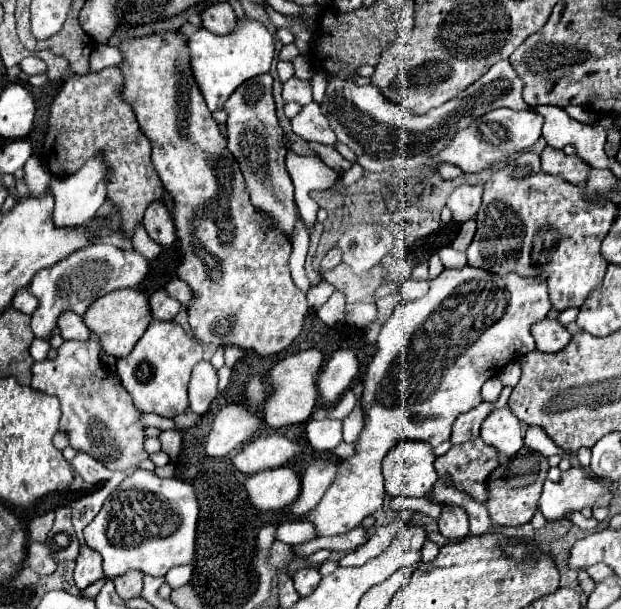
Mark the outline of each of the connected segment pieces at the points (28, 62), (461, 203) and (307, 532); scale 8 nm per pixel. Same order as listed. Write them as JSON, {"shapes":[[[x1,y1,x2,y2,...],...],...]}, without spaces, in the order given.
{"shapes":[[[28,56,20,62,22,70,28,74,28,76,34,76,34,74,44,74,46,72,46,64,42,60,38,60,36,56]],[[460,186,456,188,446,206,452,212,452,218,460,224,472,220,480,208,480,198,482,198,482,186]],[[306,520,284,522,284,526,280,526,276,532,276,540,282,540,282,542,292,544,292,546,310,542,314,538,316,538,316,528,314,528,314,524,310,524]]]}

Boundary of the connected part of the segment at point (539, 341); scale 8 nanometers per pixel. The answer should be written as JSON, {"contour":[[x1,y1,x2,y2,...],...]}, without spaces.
{"contour":[[548,318,532,326,532,336,536,340,536,350,546,354,554,354,560,348,566,348,570,342,568,330,562,324,558,324,558,320]]}

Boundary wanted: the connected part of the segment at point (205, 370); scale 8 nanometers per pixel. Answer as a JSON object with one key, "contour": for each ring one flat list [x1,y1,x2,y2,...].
{"contour":[[200,362,194,370,192,370,192,378,190,378,190,408,196,414,204,414,210,406,210,402,216,398,218,390,218,376,216,370,210,362]]}

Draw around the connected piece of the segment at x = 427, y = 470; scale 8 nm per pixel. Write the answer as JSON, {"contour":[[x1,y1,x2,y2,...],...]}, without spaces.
{"contour":[[404,440,404,444,390,448,382,460,386,492,390,496,426,496,438,480,434,460,430,444]]}

